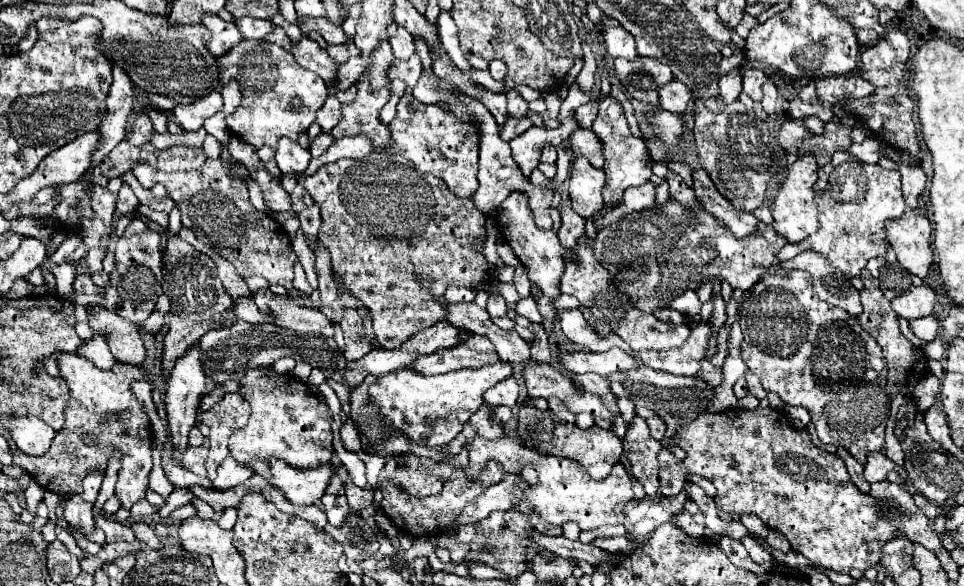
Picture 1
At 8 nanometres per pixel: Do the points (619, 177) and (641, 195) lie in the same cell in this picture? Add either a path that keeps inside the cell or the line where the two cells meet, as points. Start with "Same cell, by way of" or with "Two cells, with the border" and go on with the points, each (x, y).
Two cells, with the border (596, 215), (603, 215), (603, 213), (613, 210), (614, 206), (623, 203), (624, 192), (628, 188), (641, 186), (650, 181)

